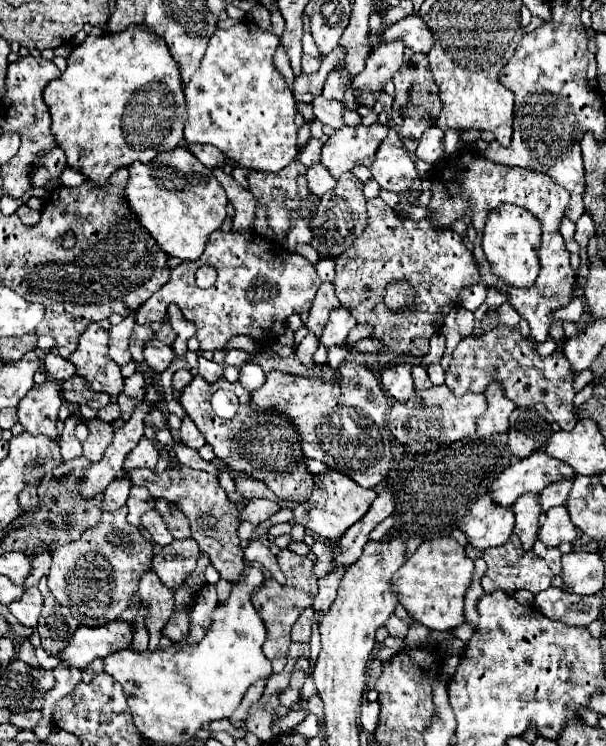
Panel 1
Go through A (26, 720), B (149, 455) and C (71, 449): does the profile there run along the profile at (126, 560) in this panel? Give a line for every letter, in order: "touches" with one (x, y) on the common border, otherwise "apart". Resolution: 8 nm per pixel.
A: apart
B: apart
C: apart

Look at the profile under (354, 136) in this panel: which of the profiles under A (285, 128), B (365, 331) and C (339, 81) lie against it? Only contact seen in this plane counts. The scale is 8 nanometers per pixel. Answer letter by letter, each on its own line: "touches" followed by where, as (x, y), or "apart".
A: apart
B: apart
C: apart

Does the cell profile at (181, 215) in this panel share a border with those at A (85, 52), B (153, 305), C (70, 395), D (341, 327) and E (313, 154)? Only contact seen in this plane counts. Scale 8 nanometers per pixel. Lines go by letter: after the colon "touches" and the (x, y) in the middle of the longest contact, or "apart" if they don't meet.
A: touches (155, 156)
B: touches (203, 249)
C: apart
D: apart
E: apart

